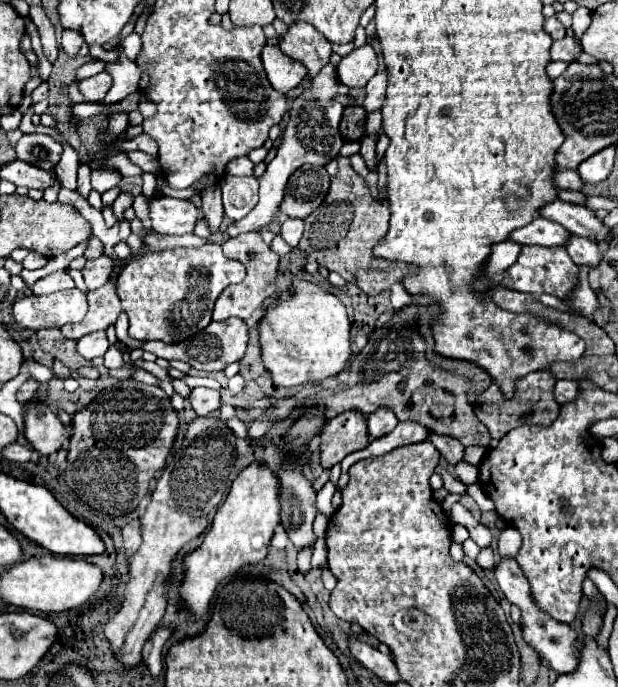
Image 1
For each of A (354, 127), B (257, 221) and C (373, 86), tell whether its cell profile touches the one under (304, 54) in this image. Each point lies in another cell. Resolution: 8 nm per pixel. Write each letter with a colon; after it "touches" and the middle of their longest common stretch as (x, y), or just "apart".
A: apart
B: touches (320, 71)
C: apart

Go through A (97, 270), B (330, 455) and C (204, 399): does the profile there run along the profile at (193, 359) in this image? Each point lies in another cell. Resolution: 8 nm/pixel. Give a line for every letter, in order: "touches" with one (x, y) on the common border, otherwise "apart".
A: apart
B: apart
C: apart

